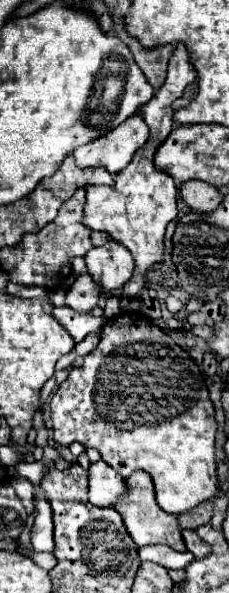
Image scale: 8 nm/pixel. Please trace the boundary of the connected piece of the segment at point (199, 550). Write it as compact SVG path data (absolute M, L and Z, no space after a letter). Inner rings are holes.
M184 529L184 531L182 531L182 537L184 537L184 543L186 543L186 549L188 549L196 559L202 559L202 557L206 557L206 555L212 551L212 547L210 547L208 543L204 543L204 541L196 535L196 531L192 531L192 529Z

